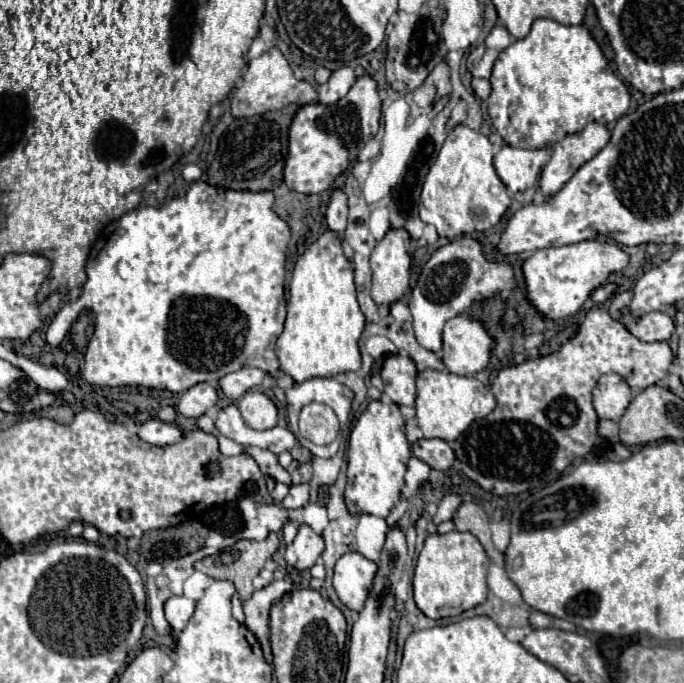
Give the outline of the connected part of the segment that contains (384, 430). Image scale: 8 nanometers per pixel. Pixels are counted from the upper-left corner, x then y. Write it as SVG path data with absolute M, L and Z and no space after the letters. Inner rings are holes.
M371 401L367 405L367 409L351 429L347 457L349 467L345 503L349 511L387 517L389 511L399 503L399 493L405 483L403 475L411 457L411 447L405 437L405 419L395 403Z

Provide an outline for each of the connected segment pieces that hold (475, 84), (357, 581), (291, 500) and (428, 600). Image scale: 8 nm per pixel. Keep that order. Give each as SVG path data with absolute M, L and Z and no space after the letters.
M473 79L471 81L471 87L473 87L475 95L481 97L481 99L487 99L489 93L491 93L491 83L487 79Z
M357 551L345 553L337 561L335 575L333 575L333 587L339 595L339 599L349 609L361 611L375 571L377 571L377 565Z
M293 485L287 493L287 497L283 499L283 507L285 509L297 509L297 507L303 507L307 501L309 501L309 487Z
M451 531L445 535L429 535L425 539L425 547L419 553L419 561L415 567L413 589L415 603L423 615L429 619L445 619L457 617L463 611L485 603L487 599L487 569L489 557L485 549L471 533Z

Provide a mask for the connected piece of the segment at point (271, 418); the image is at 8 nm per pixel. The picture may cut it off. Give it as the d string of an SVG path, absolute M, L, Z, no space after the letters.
M247 391L239 401L239 411L253 429L269 429L277 425L277 407L261 391Z

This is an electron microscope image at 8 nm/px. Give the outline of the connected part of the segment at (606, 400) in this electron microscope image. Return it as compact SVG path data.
M603 375L593 389L593 405L599 419L619 421L631 401L631 391L619 375Z

